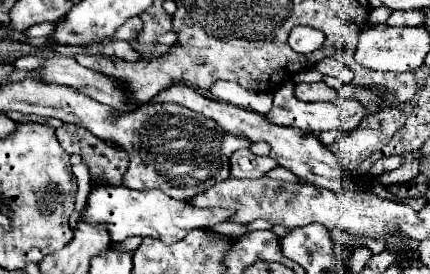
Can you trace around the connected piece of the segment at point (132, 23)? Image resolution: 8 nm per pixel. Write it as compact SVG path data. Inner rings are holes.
M130 17L124 25L116 29L116 33L110 39L104 39L100 43L110 43L110 41L134 41L142 31L142 21L140 17Z

